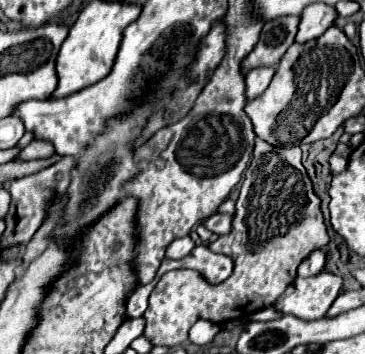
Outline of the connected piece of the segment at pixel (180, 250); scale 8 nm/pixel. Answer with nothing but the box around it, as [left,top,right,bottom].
[166,237,194,259]

